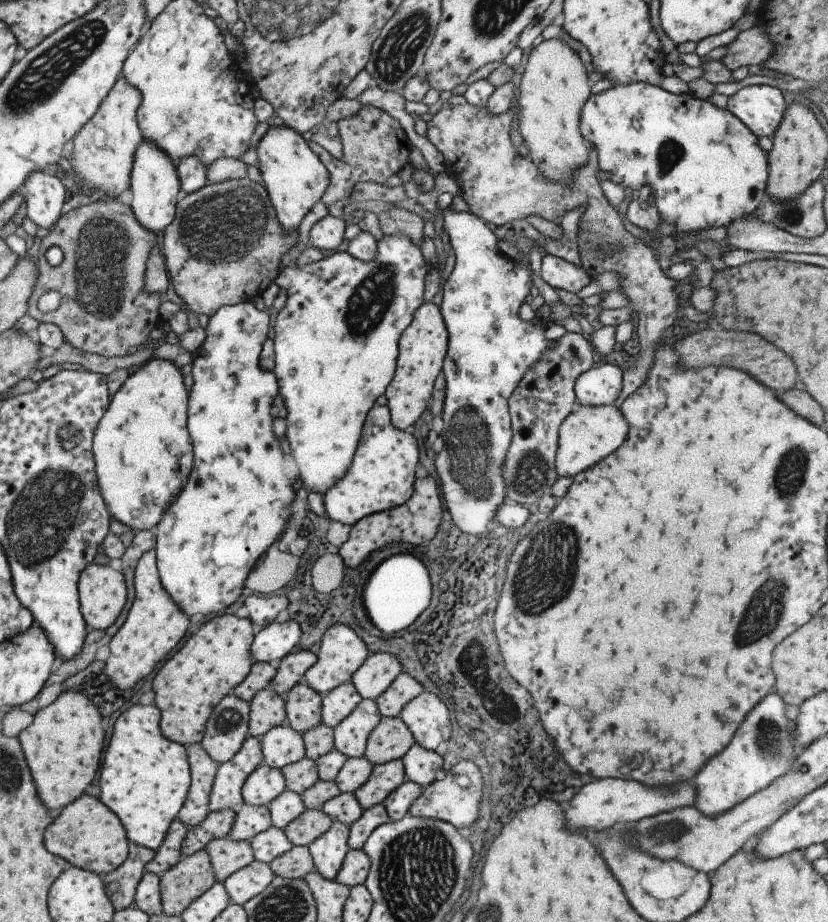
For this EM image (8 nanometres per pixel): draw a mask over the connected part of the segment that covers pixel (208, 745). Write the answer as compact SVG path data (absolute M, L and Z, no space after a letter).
M227 693L212 708L200 740L216 763L229 760L248 736L248 702Z

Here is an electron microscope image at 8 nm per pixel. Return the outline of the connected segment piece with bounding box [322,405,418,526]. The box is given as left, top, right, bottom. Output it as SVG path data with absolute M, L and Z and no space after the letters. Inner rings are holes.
M373 405L367 412L361 438L346 471L322 494L323 514L331 521L351 526L360 518L403 504L413 490L417 460L416 438L391 424L385 405Z

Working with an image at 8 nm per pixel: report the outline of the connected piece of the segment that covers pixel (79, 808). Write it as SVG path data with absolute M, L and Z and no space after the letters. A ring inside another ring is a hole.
M85 794L59 810L59 816L43 832L47 852L61 856L74 867L100 876L115 870L126 859L128 843L125 829L117 816L98 798L95 800Z

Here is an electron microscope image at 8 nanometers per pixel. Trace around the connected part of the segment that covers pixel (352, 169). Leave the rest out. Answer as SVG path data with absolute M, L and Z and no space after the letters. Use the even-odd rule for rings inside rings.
M361 105L353 116L339 119L337 126L342 144L342 155L339 159L331 156L315 142L307 140L309 148L329 174L327 188L320 198L325 205L346 199L357 183L383 184L389 176L395 174L405 163L411 162L413 158L413 150L397 120L372 105Z

